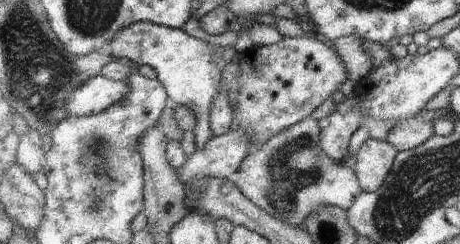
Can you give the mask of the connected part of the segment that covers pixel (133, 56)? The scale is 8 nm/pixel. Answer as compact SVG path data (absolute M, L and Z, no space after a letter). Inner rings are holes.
M141 21L118 32L113 41L103 46L103 50L117 59L135 62L138 66L152 66L167 89L171 105L183 105L194 110L197 119L197 125L193 130L195 150L205 148L206 142L214 137L210 114L222 86L222 72L225 65L239 54L235 49L226 50L215 58L210 54L211 50L207 48L207 44L183 29Z

